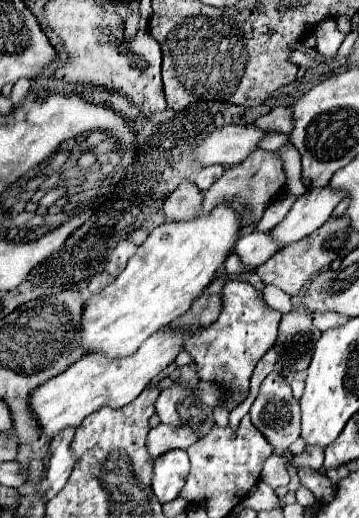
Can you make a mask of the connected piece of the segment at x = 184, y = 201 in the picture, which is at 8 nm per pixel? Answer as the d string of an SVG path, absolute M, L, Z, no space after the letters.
M182 181L178 189L168 195L164 203L164 213L174 221L192 219L202 211L202 201L204 201L202 191L192 181Z

